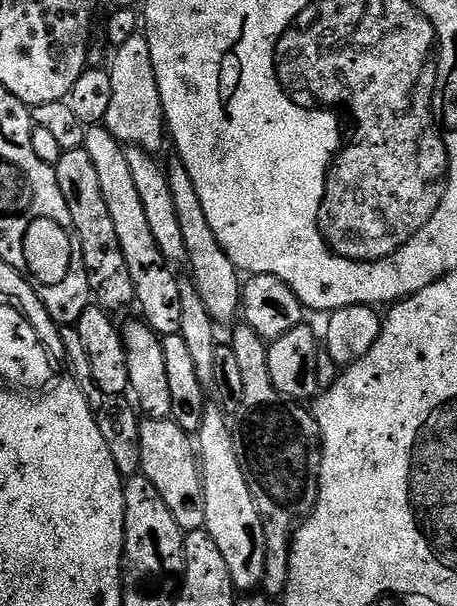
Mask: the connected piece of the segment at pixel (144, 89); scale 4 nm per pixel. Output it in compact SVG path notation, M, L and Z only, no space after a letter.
M136 32L125 43L114 47L109 73L113 80L113 101L102 125L124 147L139 146L149 154L158 155L159 149L169 138L167 120L163 116L161 92L157 88L157 76L153 72L153 60L149 56L147 39Z

